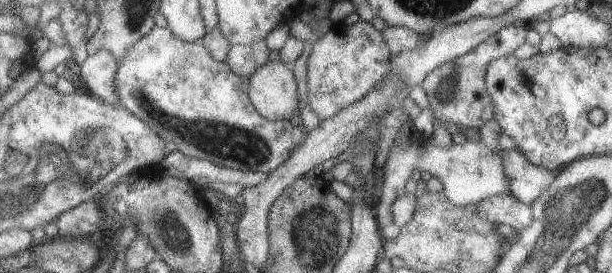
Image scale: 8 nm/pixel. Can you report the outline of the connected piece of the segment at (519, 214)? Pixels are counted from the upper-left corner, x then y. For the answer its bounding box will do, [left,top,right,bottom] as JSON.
[477,192,534,233]

